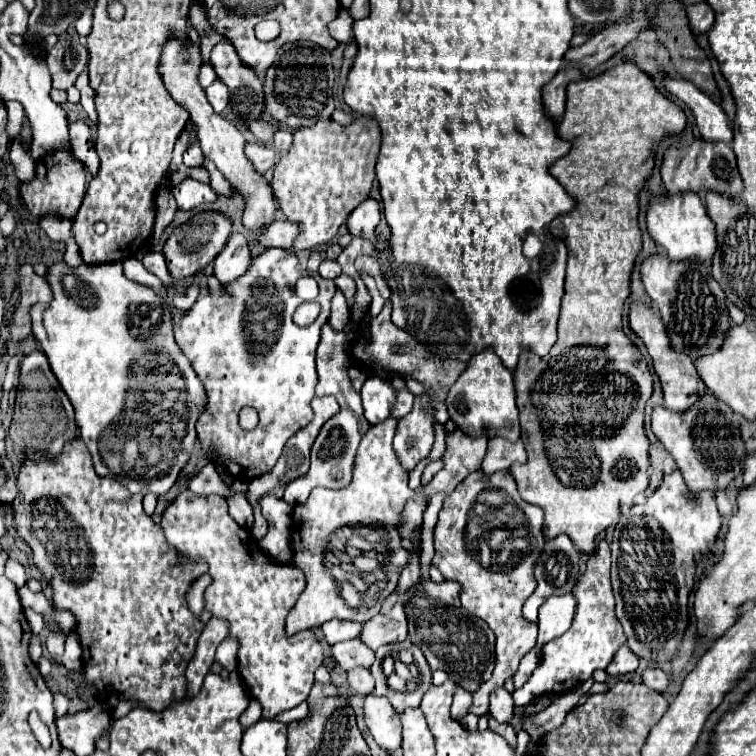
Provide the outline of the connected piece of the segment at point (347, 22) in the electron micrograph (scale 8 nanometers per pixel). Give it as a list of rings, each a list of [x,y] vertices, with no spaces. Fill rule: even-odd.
[[[341,9],[337,19],[333,23],[329,23],[329,33],[333,35],[333,39],[337,39],[339,43],[349,43],[349,39],[353,37],[353,17],[349,15],[347,9]]]

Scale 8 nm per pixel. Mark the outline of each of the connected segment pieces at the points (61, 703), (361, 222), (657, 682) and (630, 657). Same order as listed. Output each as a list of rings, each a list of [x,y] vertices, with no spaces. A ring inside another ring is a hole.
[[[55,693],[53,697],[55,697],[55,715],[57,715],[57,719],[59,719],[59,717],[67,715],[69,705],[71,705],[71,699],[69,699],[67,695],[63,695],[63,693]]]
[[[375,197],[365,199],[365,203],[361,203],[347,219],[349,233],[353,233],[355,237],[373,239],[373,231],[379,225],[379,217],[381,217],[379,201]]]
[[[647,667],[643,671],[643,683],[647,687],[651,687],[653,691],[665,693],[667,687],[669,687],[669,675],[663,669],[659,669],[659,667]]]
[[[623,645],[605,671],[609,675],[627,675],[627,673],[633,673],[637,669],[637,665],[639,665],[639,659],[629,651],[627,645]]]

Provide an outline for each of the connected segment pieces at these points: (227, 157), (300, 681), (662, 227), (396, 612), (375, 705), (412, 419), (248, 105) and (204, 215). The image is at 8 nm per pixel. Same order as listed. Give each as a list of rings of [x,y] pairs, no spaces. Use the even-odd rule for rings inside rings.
[[[169,41],[161,55],[159,73],[161,73],[163,83],[165,83],[167,91],[171,93],[171,97],[177,99],[177,103],[181,103],[189,111],[191,121],[197,125],[197,139],[203,149],[203,155],[215,163],[215,167],[225,175],[225,179],[229,179],[231,187],[245,199],[243,227],[253,235],[253,239],[255,239],[253,243],[259,245],[257,235],[261,235],[261,231],[265,231],[267,223],[273,223],[273,217],[277,211],[277,197],[273,195],[271,183],[263,175],[257,175],[253,163],[249,163],[249,157],[243,151],[245,149],[243,133],[233,123],[229,123],[225,117],[217,115],[213,111],[213,107],[209,105],[205,91],[201,89],[201,85],[197,81],[201,63],[203,63],[201,53],[193,43],[189,45],[189,49],[183,49],[177,41]]]
[[[183,491],[163,511],[161,527],[163,527],[167,543],[173,545],[183,559],[205,561],[209,565],[209,575],[211,575],[213,581],[205,589],[205,595],[203,595],[205,611],[209,611],[213,617],[223,617],[223,619],[209,619],[203,633],[201,633],[201,637],[199,637],[195,655],[189,663],[189,669],[185,671],[187,697],[197,695],[197,691],[201,689],[201,683],[203,683],[205,675],[209,673],[209,669],[213,665],[215,649],[227,637],[227,627],[229,627],[229,637],[239,641],[239,655],[237,655],[239,673],[245,679],[245,683],[249,685],[251,695],[261,701],[263,719],[275,719],[279,713],[289,711],[289,709],[297,707],[299,703],[303,703],[309,697],[309,691],[315,683],[315,677],[313,677],[315,669],[323,665],[323,647],[317,641],[313,631],[301,631],[297,635],[287,635],[285,633],[285,617],[287,617],[289,609],[295,605],[295,601],[299,599],[299,595],[305,589],[305,573],[299,567],[277,563],[277,561],[271,563],[269,559],[265,559],[263,563],[255,561],[251,551],[261,551],[259,545],[257,545],[257,539],[251,537],[249,529],[237,525],[237,521],[227,513],[227,501],[221,495],[201,497],[201,495],[195,495],[191,491]]]
[[[681,193],[681,195],[667,195],[661,199],[651,199],[647,209],[647,231],[657,245],[663,247],[671,261],[685,261],[685,259],[701,259],[711,263],[717,251],[715,239],[715,223],[709,219],[707,209],[699,195],[695,193]]]
[[[395,605],[389,615],[371,617],[361,631],[361,641],[377,651],[381,645],[405,641],[407,637],[407,617],[401,605]]]
[[[367,695],[365,697],[365,723],[377,745],[387,751],[395,753],[401,749],[401,719],[397,711],[391,707],[389,699]]]
[[[417,399],[413,411],[399,421],[393,447],[401,459],[401,465],[407,471],[411,471],[423,457],[429,455],[431,445],[433,445],[433,419],[423,411]],[[409,441],[413,441],[411,447]]]
[[[218,45],[211,52],[209,63],[215,67],[217,77],[229,87],[229,107],[241,123],[261,119],[265,111],[263,81],[251,67],[245,67],[235,53],[218,53]],[[225,55],[225,57],[219,57]]]
[[[199,211],[187,223],[175,227],[175,231],[169,235],[165,249],[163,249],[167,267],[173,279],[185,279],[205,269],[207,265],[211,265],[215,257],[221,253],[221,249],[225,247],[227,237],[231,235],[231,229],[233,229],[231,219],[219,211]]]

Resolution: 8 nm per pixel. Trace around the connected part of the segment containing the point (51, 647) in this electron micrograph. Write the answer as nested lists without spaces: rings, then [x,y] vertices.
[[[49,635],[47,639],[47,649],[51,656],[58,656],[64,652],[65,635]]]

